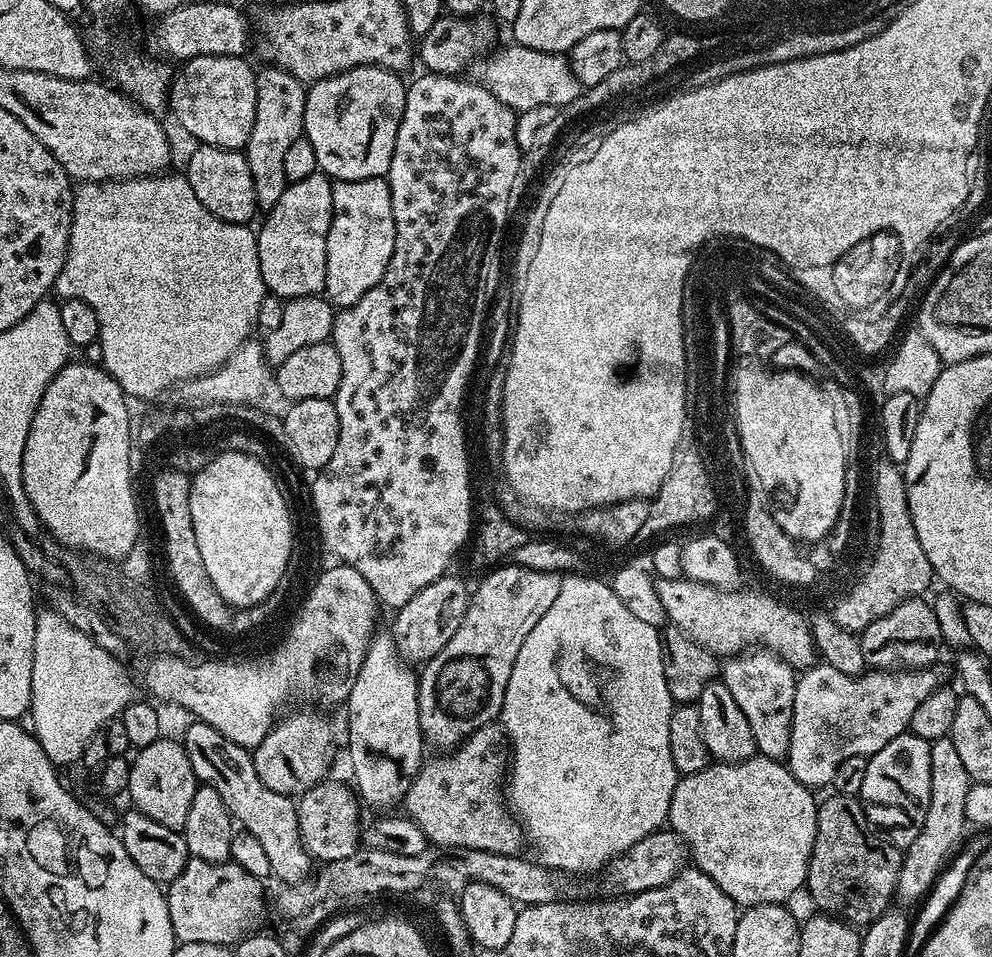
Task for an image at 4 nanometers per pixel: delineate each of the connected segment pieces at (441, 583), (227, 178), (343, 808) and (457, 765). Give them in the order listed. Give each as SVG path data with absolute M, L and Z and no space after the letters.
M453 574L439 576L430 586L418 590L406 606L395 609L396 621L390 627L390 635L396 641L396 648L400 655L409 662L427 662L432 660L454 638L458 626L462 626L462 618L468 609L470 588L467 588L458 577Z
M200 144L188 156L186 175L198 202L218 218L235 224L251 225L258 215L254 178L250 174L248 157L235 148L219 148L213 144Z
M325 778L299 797L296 813L300 841L309 857L327 862L347 858L362 844L362 823L360 824L361 801L351 787L339 784L333 778Z
M493 722L474 730L467 740L451 749L447 754L425 759L420 766L420 773L414 778L410 790L404 796L402 808L412 817L422 832L426 834L429 845L445 850L469 848L486 850L490 854L521 855L526 848L526 837L521 821L513 816L502 791L502 781L510 767L510 745L503 727Z

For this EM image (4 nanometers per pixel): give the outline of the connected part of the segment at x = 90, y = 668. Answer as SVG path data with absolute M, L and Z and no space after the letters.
M47 606L41 607L36 613L36 629L34 630L34 670L32 671L32 707L30 709L30 717L32 716L32 724L30 723L31 731L34 733L36 741L42 746L42 750L46 750L46 754L51 758L53 764L63 766L63 764L72 764L75 762L83 761L84 751L86 750L86 742L90 742L90 738L94 738L96 732L101 731L107 725L109 720L115 720L119 717L120 713L124 711L124 707L131 704L134 699L132 693L132 680L128 677L128 672L124 669L125 665L121 661L116 660L102 650L91 638L91 635L78 630L75 626L62 616L62 614L54 607Z

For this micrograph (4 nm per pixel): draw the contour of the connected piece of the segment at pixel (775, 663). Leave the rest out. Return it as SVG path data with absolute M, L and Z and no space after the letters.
M745 650L723 661L722 679L726 690L734 694L734 702L750 722L756 751L771 760L783 761L790 750L790 722L794 714L794 690L797 673L781 657L767 650Z

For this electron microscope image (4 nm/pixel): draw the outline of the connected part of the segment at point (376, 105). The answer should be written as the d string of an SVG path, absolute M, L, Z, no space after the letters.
M367 64L337 72L325 80L317 80L307 89L303 139L314 146L314 158L319 171L333 181L387 177L390 158L394 154L394 138L398 138L398 126L406 106L406 84L400 80L403 79L397 73Z

